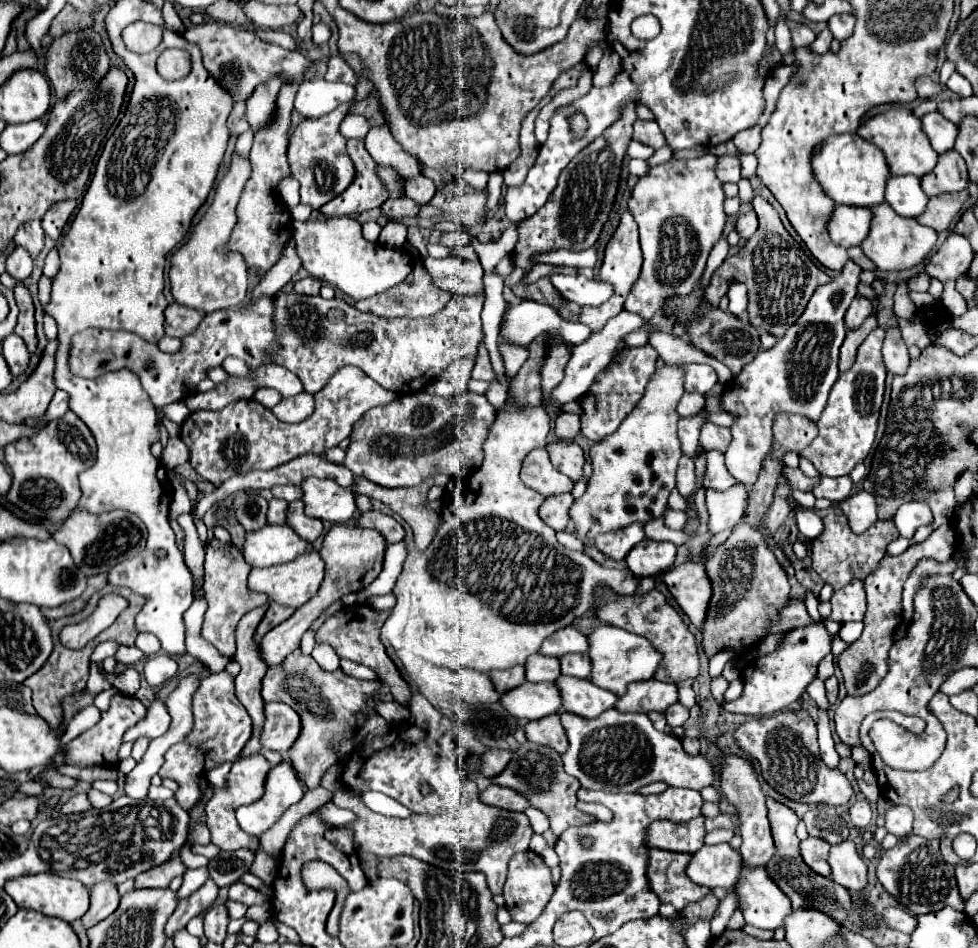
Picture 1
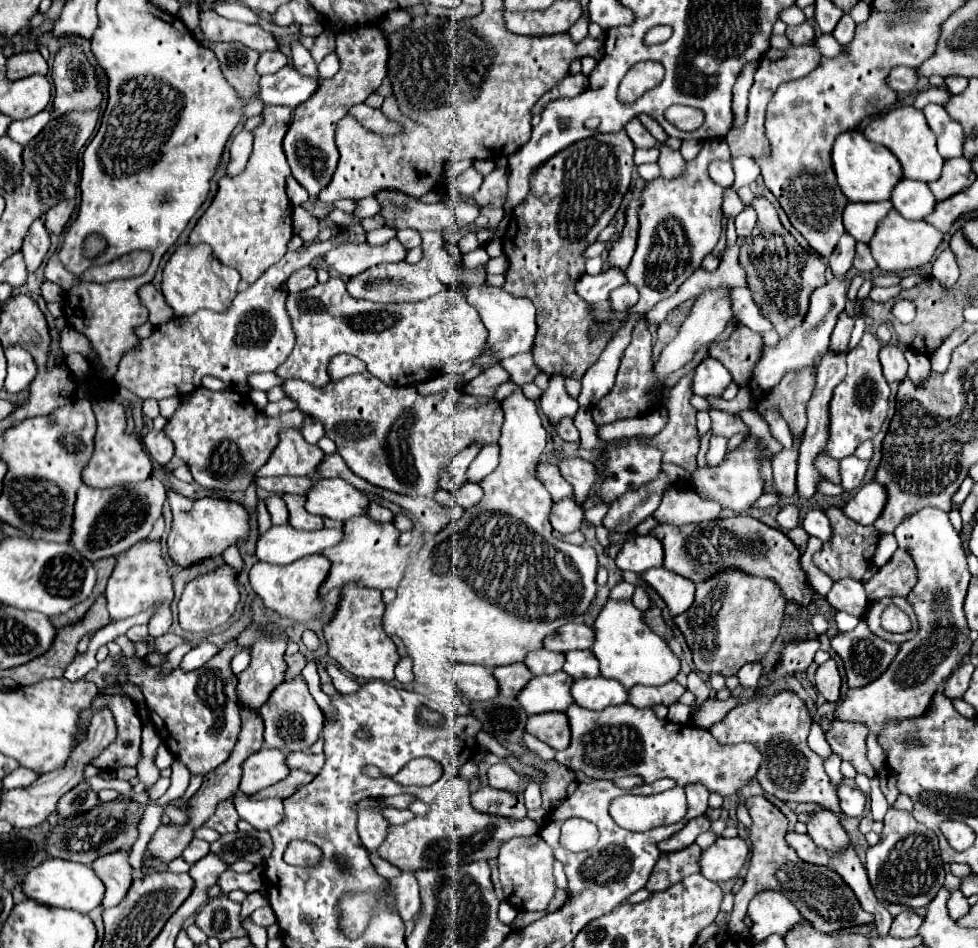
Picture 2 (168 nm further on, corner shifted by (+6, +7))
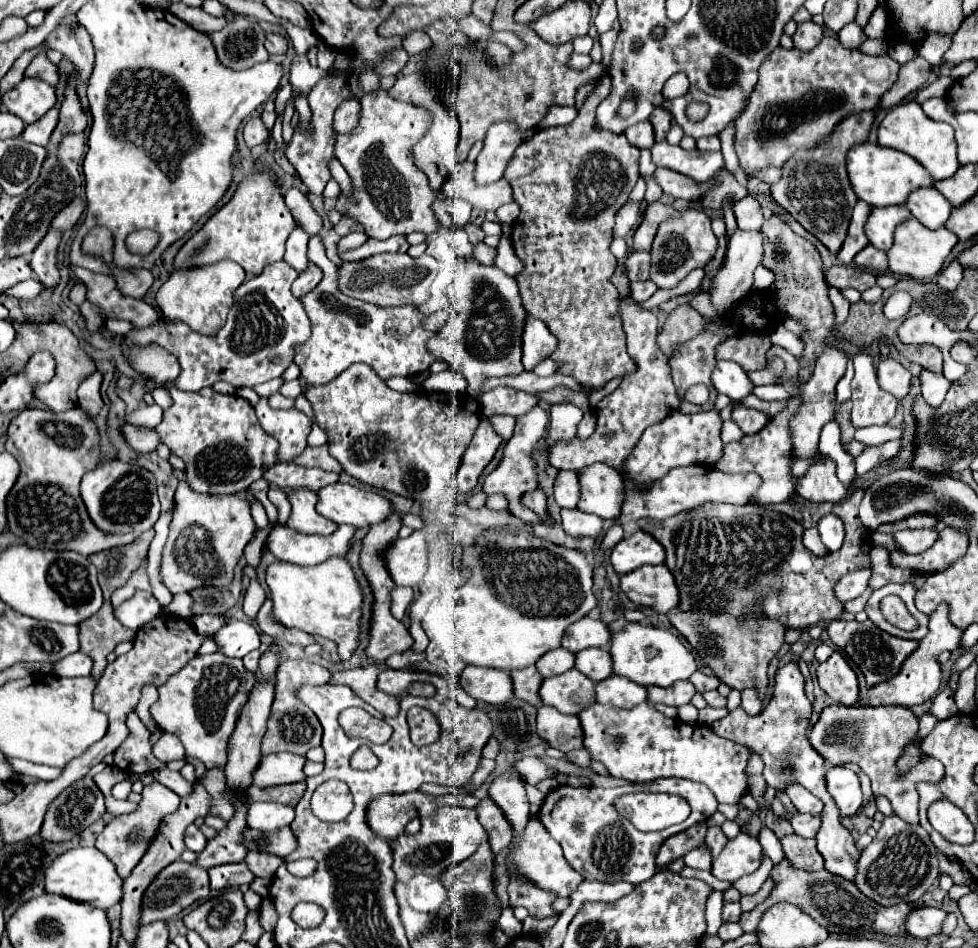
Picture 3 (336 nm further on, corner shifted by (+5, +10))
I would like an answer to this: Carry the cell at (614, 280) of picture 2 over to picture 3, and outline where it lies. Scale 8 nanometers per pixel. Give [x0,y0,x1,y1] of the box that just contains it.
[625,251,649,281]

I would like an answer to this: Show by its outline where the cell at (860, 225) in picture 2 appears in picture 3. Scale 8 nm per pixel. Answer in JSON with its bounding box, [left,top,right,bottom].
[865,207,909,251]

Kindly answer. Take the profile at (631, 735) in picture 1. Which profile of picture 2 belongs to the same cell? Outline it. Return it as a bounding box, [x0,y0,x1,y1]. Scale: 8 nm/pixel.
[556,704,762,796]

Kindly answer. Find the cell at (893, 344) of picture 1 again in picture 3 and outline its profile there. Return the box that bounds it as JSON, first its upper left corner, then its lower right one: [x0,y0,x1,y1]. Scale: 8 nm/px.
[877,359,911,401]

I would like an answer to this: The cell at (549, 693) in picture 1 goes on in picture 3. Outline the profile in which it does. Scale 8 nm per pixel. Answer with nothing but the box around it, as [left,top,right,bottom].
[539,669,595,715]

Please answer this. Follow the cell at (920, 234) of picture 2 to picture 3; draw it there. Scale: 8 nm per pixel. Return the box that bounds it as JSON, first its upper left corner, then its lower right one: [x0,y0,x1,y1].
[887,217,959,281]

